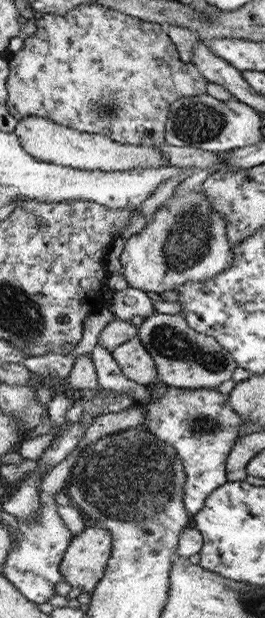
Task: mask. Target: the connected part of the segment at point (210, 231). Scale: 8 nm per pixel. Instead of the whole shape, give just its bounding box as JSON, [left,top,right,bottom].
[120,190,235,296]

